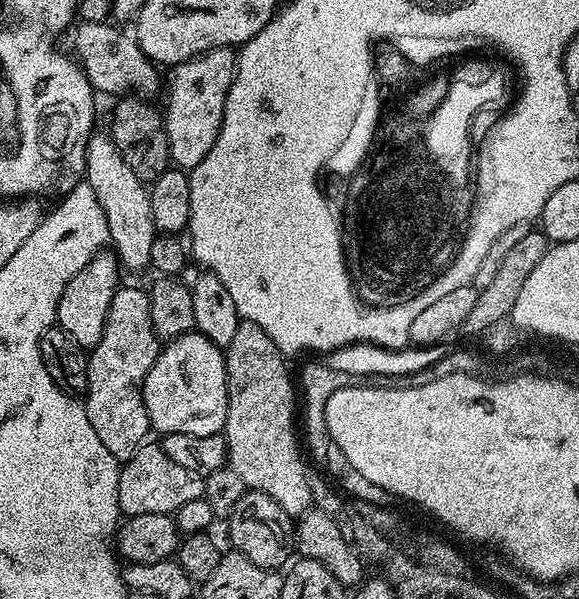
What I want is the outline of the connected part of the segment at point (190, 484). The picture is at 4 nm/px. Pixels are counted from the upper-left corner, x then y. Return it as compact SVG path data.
M145 443L138 452L120 466L118 479L118 503L125 518L147 513L175 514L182 503L204 496L204 477L196 469L174 463L159 444Z

